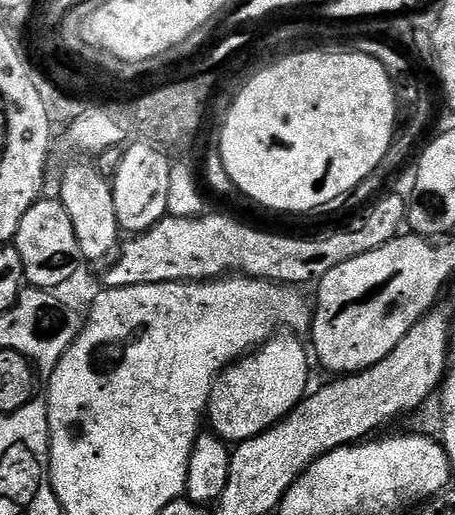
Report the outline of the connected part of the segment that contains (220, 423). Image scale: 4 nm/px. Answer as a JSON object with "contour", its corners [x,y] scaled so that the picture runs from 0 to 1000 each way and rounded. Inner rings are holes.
{"contour":[[[633,645],[600,652],[560,683],[538,687],[486,724],[457,771],[453,819],[466,825],[459,827],[464,841],[503,862],[538,858],[591,835],[604,819],[618,819],[668,775],[681,757],[681,687],[651,656],[657,654]]]}

